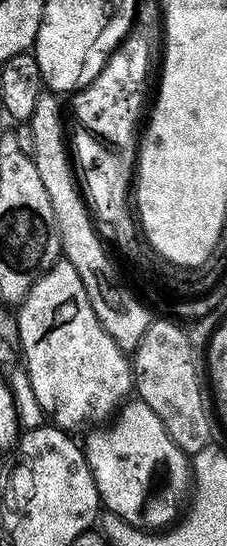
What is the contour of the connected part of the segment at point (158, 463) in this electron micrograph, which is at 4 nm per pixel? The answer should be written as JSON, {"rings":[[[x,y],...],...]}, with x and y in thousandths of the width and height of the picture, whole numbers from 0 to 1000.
{"rings":[[[577,729],[520,749],[485,775],[423,784],[436,784],[423,791],[388,795],[383,813],[361,815],[361,824],[383,835],[392,861],[427,890],[441,925],[485,943],[529,945],[595,967],[718,971],[775,958],[797,945],[789,921],[828,914],[850,894],[850,850],[828,830],[797,826],[762,802],[744,802],[727,780],[709,780],[709,766],[692,766],[692,758],[674,758],[674,751],[656,751],[630,733]]]}

